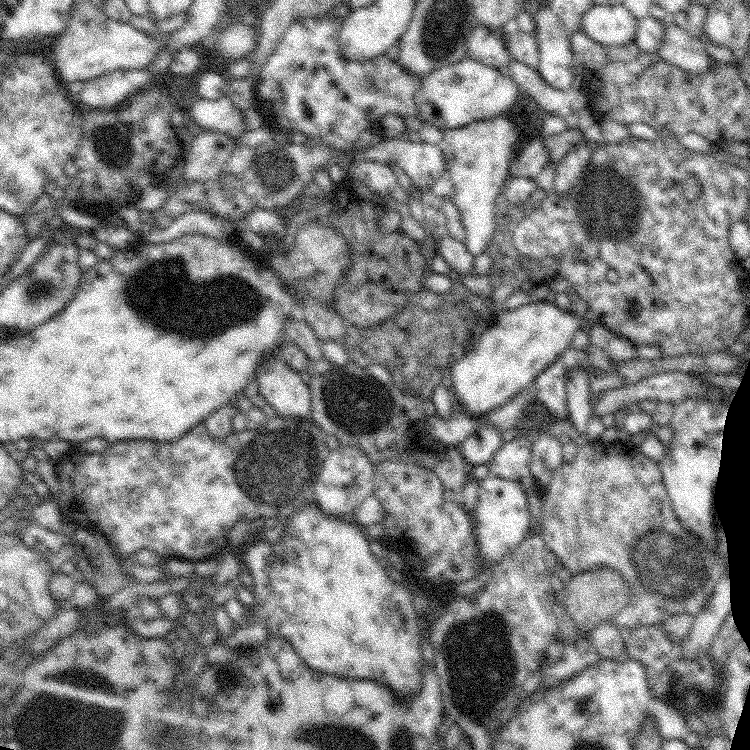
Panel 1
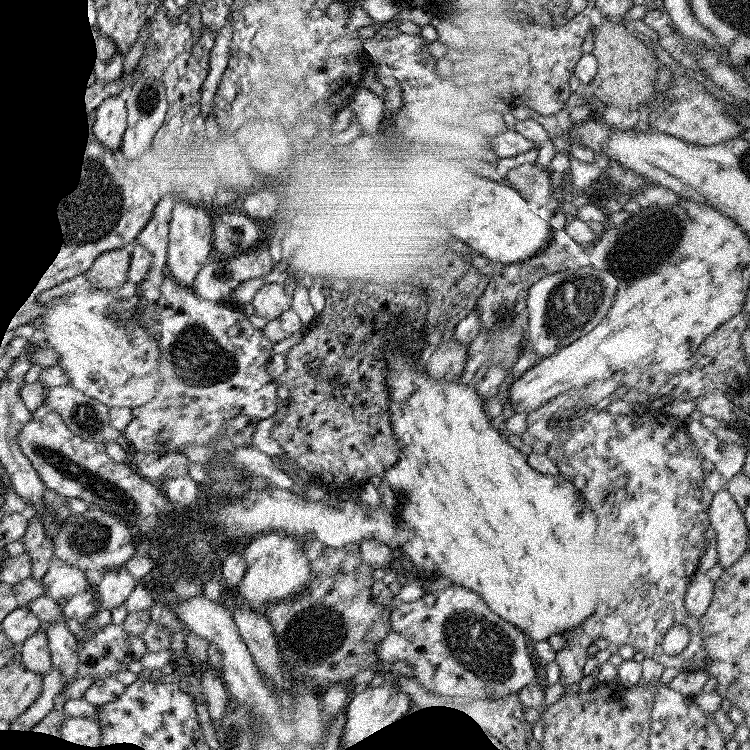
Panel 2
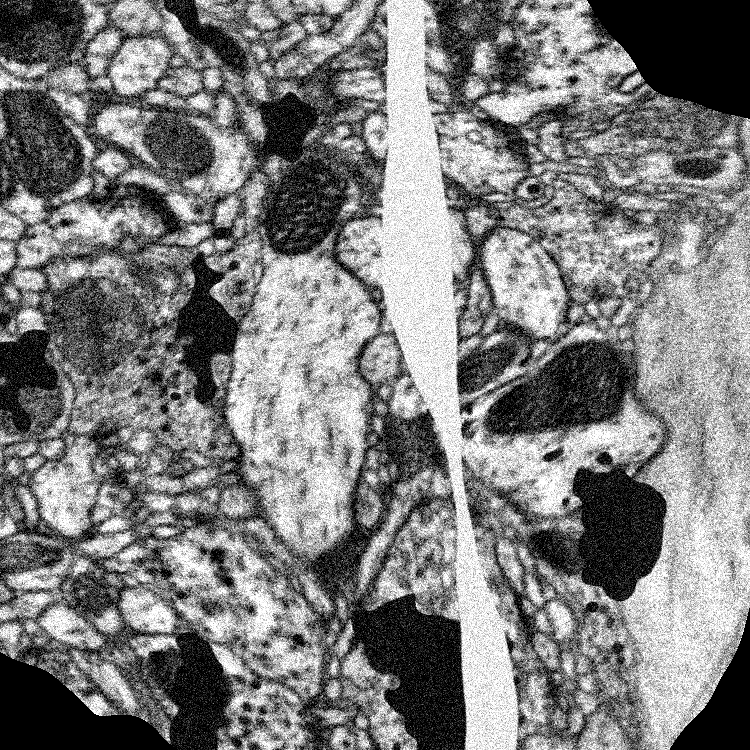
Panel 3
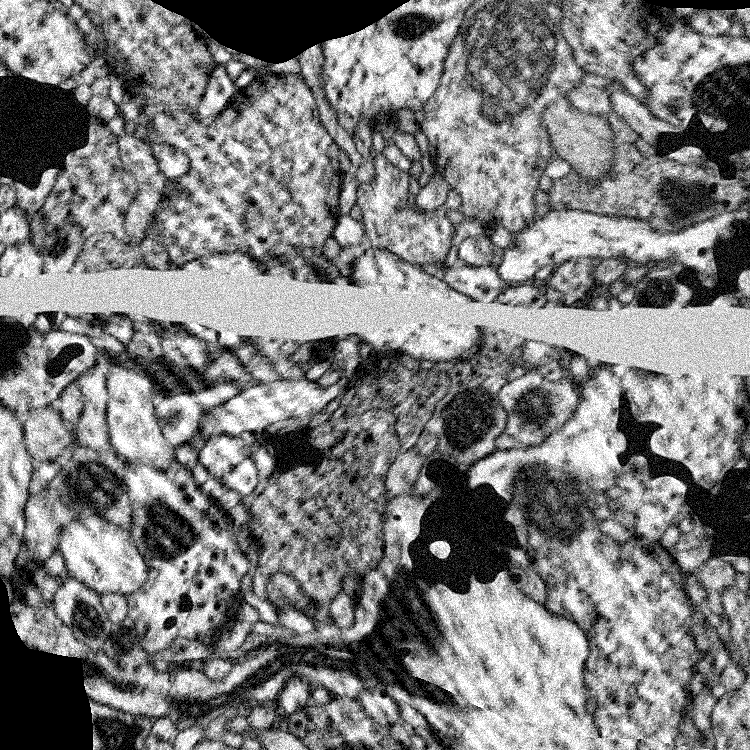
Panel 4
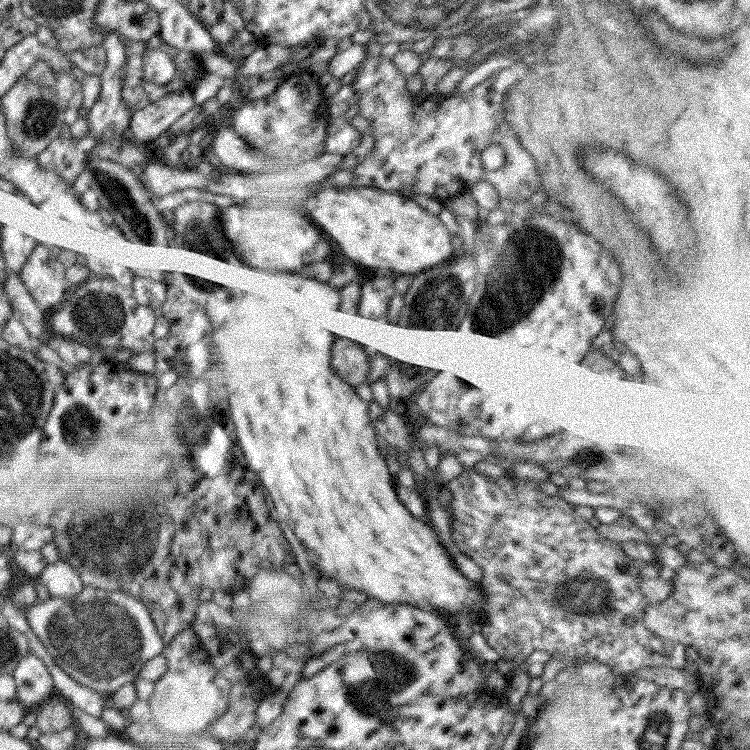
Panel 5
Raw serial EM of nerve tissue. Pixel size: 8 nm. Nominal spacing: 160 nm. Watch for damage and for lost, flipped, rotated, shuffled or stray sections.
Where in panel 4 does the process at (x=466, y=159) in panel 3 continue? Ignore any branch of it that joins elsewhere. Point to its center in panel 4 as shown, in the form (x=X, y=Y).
(x=386, y=216)

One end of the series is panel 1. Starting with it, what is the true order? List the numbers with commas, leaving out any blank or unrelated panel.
1, 4, 2, 5, 3

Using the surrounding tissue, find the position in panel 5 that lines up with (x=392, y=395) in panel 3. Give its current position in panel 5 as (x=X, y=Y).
(x=375, y=391)

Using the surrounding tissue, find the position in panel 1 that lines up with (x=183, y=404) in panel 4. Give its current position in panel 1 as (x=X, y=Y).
(x=497, y=144)

